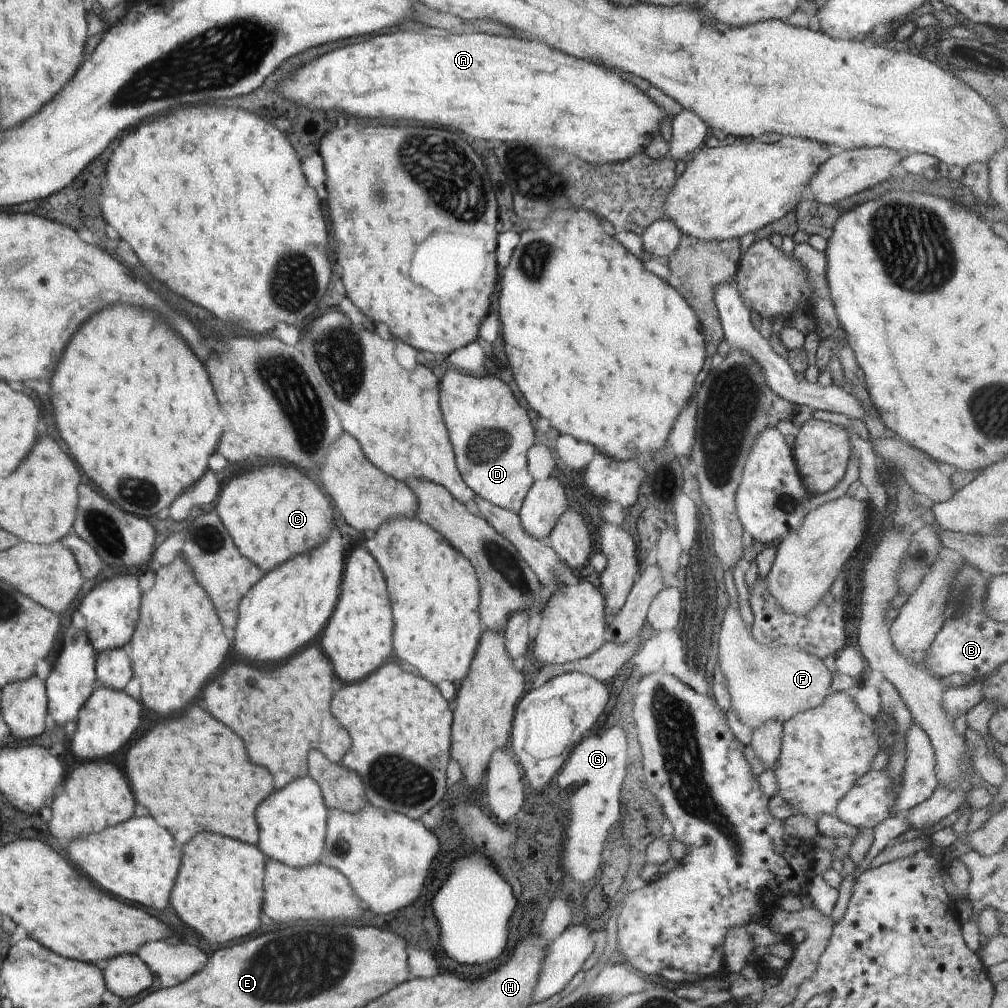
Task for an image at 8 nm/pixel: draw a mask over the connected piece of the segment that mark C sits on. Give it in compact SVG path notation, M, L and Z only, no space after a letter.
M280 462L232 478L219 494L215 511L241 555L256 563L266 573L289 558L316 548L326 540L331 528L335 526L332 506L318 487L317 480L302 470L281 465Z

